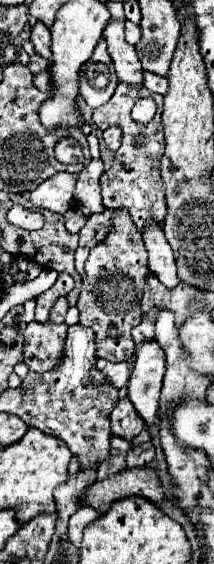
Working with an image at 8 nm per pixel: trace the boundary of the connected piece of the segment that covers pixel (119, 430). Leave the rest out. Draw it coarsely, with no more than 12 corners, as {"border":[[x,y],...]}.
{"border":[[128,397],[110,415],[112,435],[132,441],[146,427]]}

